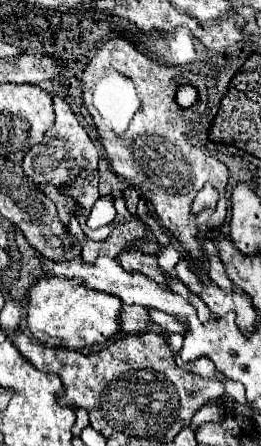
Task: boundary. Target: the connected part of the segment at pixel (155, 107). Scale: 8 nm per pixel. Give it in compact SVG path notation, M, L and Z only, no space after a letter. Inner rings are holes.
M109 39L109 43L113 41L119 47L109 49L109 55L113 57L111 65L121 67L121 73L135 83L137 95L141 99L141 109L131 117L125 129L119 123L101 123L101 109L95 109L93 105L87 109L95 121L95 129L105 147L107 161L117 175L121 175L141 197L147 199L147 203L153 205L157 217L177 237L177 241L189 253L189 259L203 263L203 249L199 237L207 231L219 229L223 225L221 219L227 209L225 187L229 183L229 171L219 159L207 155L201 149L209 139L207 131L223 99L227 77L221 77L217 85L205 85L203 77L187 71L187 67L165 65L163 61L141 53L125 39ZM179 85L191 85L197 89L197 103L193 103L189 109L181 109L173 101L173 95ZM197 143L201 147L195 147ZM205 183L213 183L215 189L219 189L221 205L217 205L215 211L205 211L203 215L193 217L189 213L191 203Z

